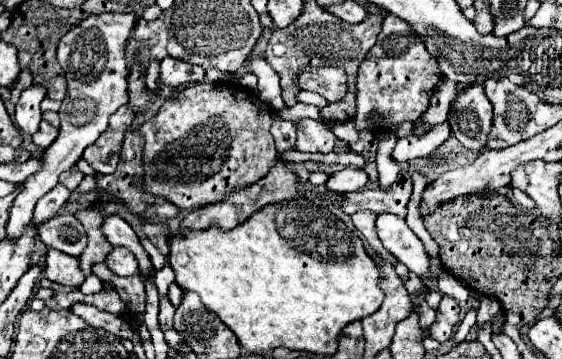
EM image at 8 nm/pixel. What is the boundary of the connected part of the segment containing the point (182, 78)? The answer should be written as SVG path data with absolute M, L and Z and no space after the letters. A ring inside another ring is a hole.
M164 57L160 61L160 79L172 87L180 87L186 83L198 83L204 79L204 69L198 65L178 61L174 57Z

